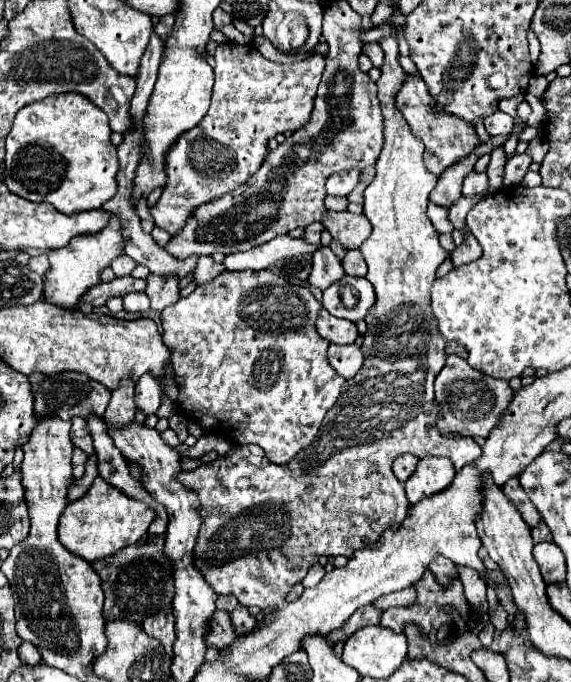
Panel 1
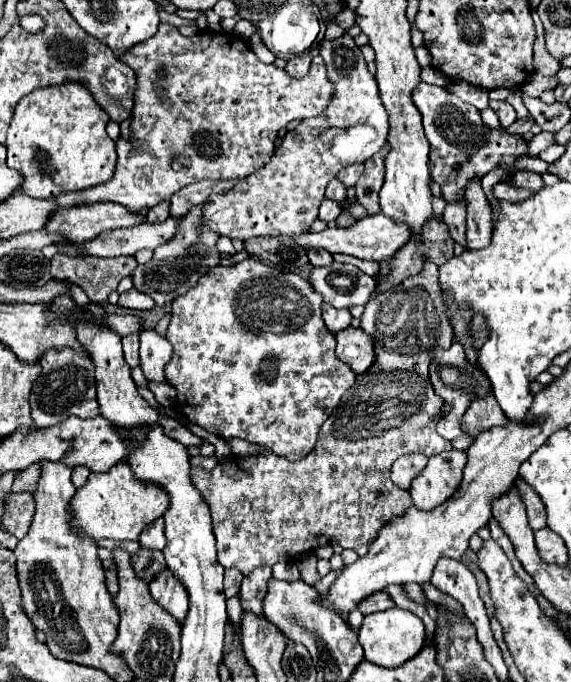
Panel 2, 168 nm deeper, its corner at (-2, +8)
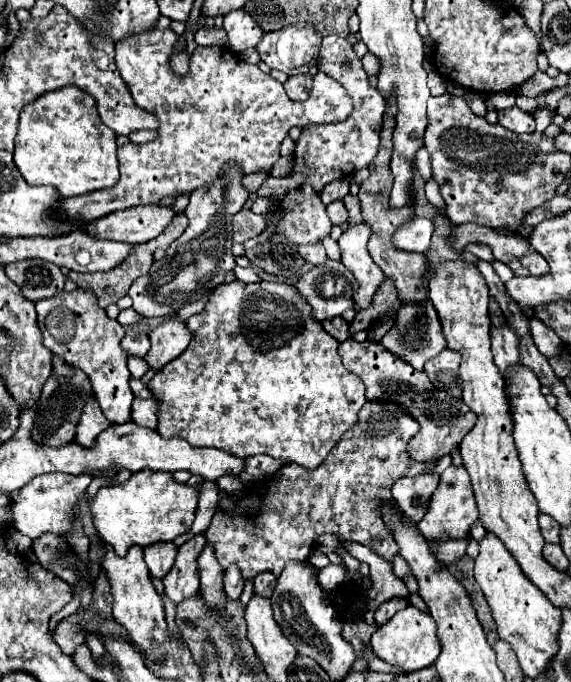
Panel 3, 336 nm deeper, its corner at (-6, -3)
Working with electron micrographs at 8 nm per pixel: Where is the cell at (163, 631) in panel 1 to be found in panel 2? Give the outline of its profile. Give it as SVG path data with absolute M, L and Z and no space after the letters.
M162 572L162 576L156 576L156 580L150 584L150 594L156 604L160 604L170 616L174 616L180 624L186 618L188 612L188 594L184 588L180 588L180 582L172 576L172 572Z

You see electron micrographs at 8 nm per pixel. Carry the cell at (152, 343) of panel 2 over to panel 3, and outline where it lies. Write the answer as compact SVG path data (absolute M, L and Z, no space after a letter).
M174 317L156 325L150 331L152 349L146 355L148 365L152 369L162 369L168 361L176 359L188 347L192 335L194 333L186 325L186 321L180 321L180 319L174 319Z

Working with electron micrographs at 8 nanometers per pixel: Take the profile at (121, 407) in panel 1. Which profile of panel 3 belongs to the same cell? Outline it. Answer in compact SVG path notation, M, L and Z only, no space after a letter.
M136 325L126 329L126 335L122 337L122 347L130 355L146 355L150 351L150 339L148 339L148 327Z

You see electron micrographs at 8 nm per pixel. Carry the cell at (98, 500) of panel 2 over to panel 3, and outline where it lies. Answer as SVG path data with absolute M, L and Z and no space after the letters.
M142 469L132 473L126 483L102 487L92 501L94 525L100 537L124 555L132 545L152 545L158 541L172 541L174 537L188 533L194 523L198 507L198 489L174 481L170 473L154 473Z

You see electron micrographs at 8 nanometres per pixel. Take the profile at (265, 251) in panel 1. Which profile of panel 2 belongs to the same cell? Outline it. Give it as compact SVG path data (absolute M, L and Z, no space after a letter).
M378 212L376 216L366 216L364 220L358 220L354 226L350 228L336 228L336 226L328 226L326 230L314 234L314 232L304 232L304 234L294 234L290 236L298 246L302 248L322 248L328 250L330 254L342 252L342 254L350 254L362 260L386 260L390 258L394 252L398 252L410 238L408 228L404 228L404 224L396 224L392 222L388 216L384 216L382 212Z

